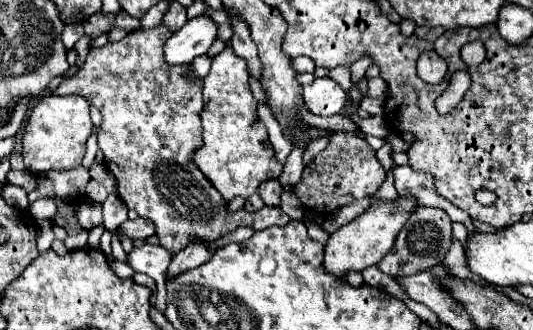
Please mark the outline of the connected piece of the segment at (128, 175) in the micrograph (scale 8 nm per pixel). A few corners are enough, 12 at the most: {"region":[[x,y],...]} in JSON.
{"region":[[164,23],[90,49],[59,96],[102,113],[128,209],[182,251],[280,207],[226,211],[192,163],[202,79],[164,63]]}

